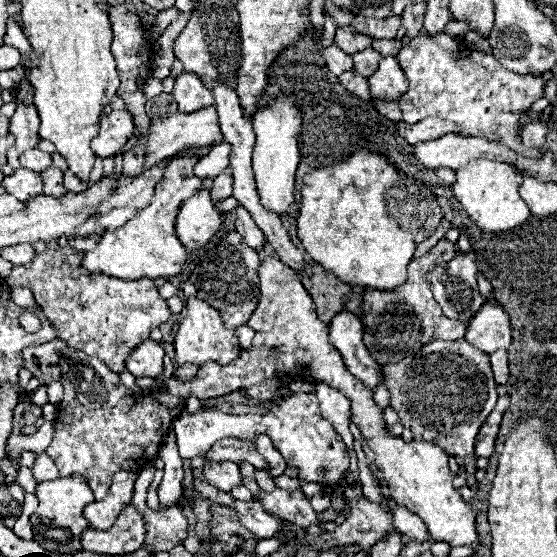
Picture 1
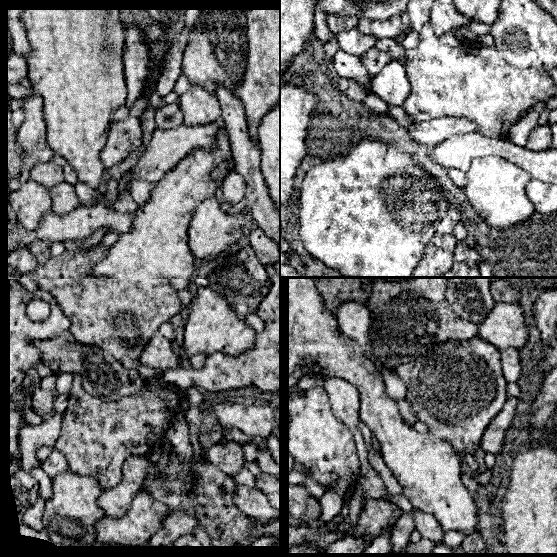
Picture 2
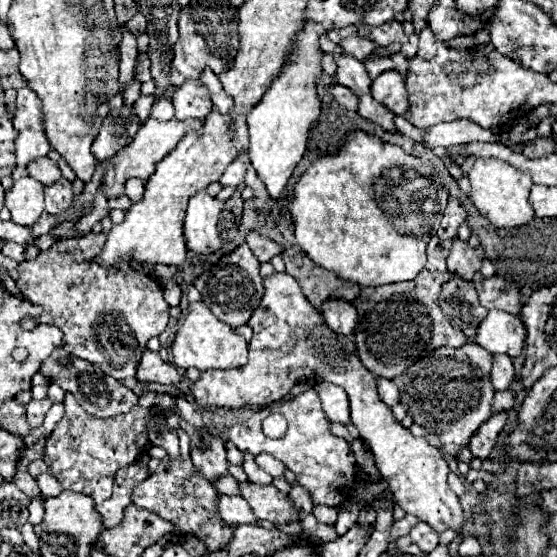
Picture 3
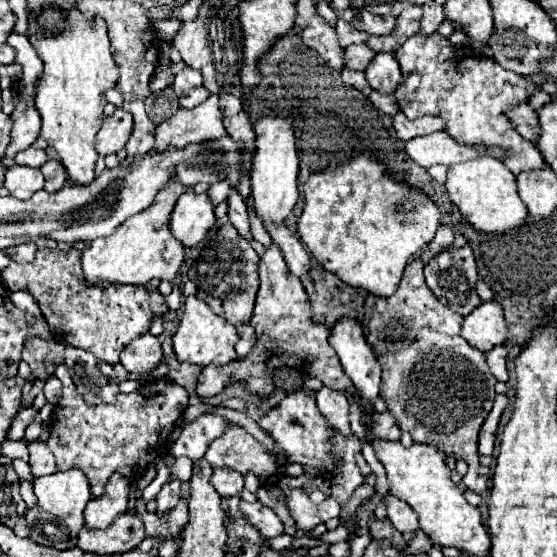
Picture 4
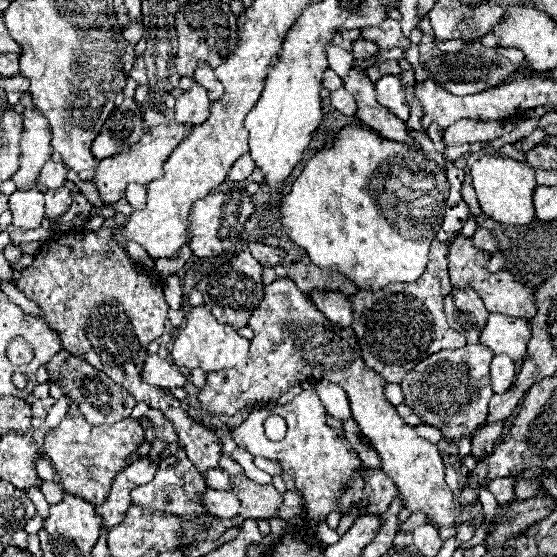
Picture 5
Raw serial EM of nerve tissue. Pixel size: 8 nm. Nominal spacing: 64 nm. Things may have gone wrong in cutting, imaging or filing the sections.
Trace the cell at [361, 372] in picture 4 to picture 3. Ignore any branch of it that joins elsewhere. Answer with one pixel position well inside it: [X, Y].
[341, 317]

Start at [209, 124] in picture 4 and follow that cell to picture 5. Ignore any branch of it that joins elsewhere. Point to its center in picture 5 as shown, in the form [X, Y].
[140, 165]

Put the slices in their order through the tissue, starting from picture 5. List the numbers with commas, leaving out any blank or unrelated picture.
5, 3, 2, 1, 4

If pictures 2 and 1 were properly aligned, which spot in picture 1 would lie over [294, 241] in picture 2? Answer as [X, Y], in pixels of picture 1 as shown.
[292, 244]

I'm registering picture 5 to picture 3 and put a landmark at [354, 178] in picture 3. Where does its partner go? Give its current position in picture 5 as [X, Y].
[354, 178]

